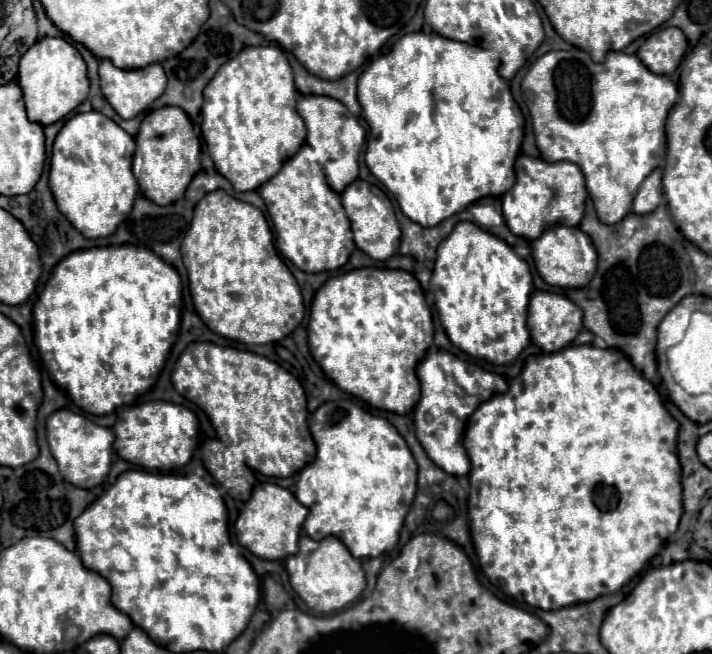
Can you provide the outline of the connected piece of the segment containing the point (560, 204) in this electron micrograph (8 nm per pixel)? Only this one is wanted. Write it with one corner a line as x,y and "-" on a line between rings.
519,155
515,163
515,175
517,175
517,181
513,189
495,197
501,200
503,217
511,233
533,241
543,231
547,231
547,227
579,225
585,211
587,189
585,189
583,173
575,163
569,163
569,161
547,163
543,159

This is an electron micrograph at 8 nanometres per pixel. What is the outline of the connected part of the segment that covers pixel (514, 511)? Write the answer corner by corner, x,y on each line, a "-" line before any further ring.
569,345
557,353
541,353
527,359
521,375
509,383
509,391
477,407
469,417
463,445
471,459
469,517
471,537
479,565
487,579
503,593
541,609
561,609
575,603
587,603
601,595
615,593
640,574
657,555
659,547
677,531
683,513
681,503
681,467
675,451
679,423
663,407
657,389
631,365
617,349
597,349
593,345

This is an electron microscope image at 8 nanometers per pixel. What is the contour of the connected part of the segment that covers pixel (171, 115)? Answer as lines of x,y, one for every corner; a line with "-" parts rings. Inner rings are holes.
161,107
151,111
135,137
137,151
133,159
133,173
139,189
147,199
159,205
175,203
185,195
193,175
201,169
199,165
199,139
193,133
193,125
181,107

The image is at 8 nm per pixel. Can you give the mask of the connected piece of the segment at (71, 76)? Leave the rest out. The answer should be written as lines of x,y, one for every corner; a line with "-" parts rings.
45,37
35,41
19,61
17,83
23,91
27,117
39,125
51,125
77,109
89,95
87,65
79,51
63,37

